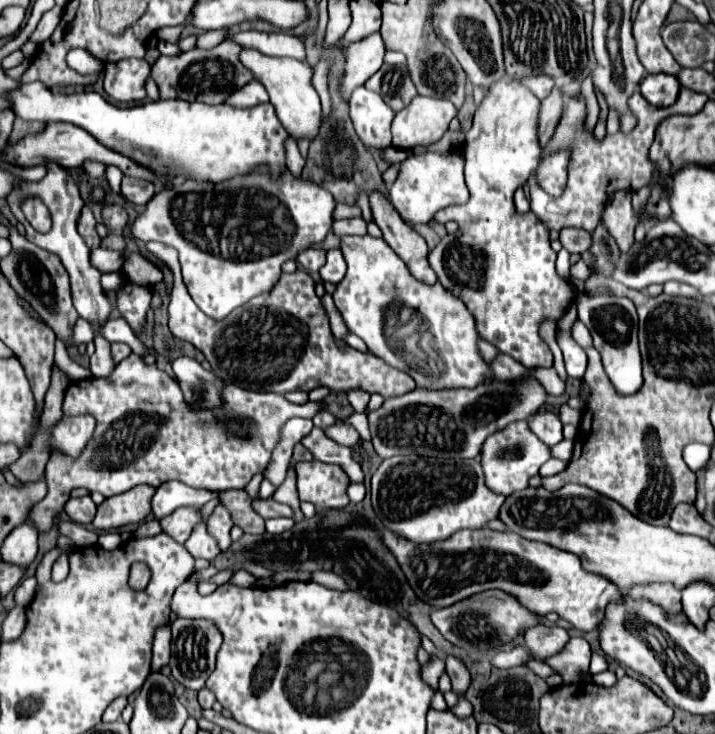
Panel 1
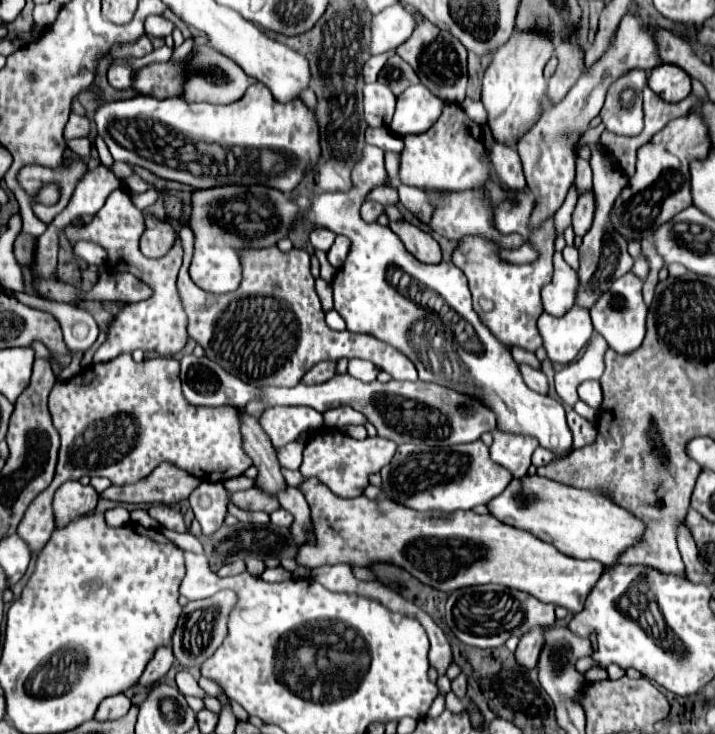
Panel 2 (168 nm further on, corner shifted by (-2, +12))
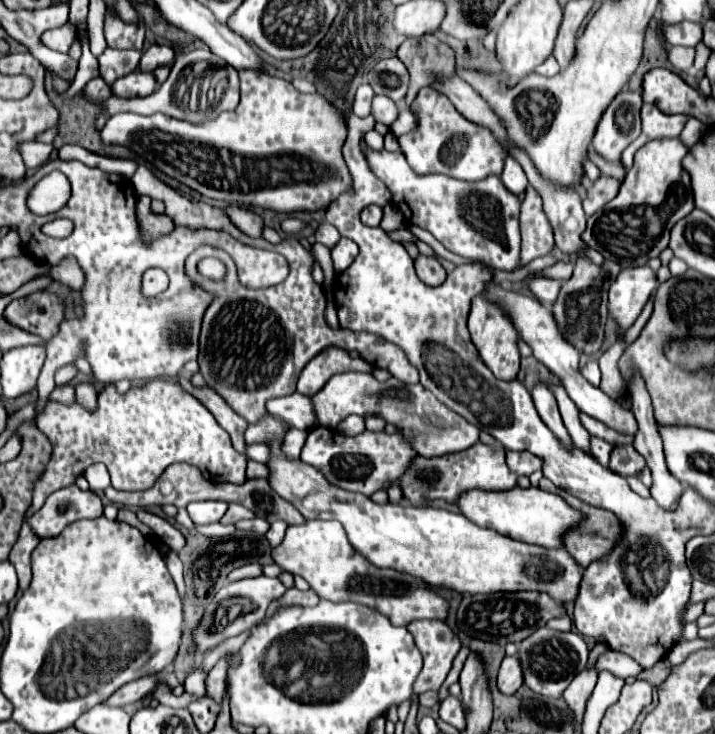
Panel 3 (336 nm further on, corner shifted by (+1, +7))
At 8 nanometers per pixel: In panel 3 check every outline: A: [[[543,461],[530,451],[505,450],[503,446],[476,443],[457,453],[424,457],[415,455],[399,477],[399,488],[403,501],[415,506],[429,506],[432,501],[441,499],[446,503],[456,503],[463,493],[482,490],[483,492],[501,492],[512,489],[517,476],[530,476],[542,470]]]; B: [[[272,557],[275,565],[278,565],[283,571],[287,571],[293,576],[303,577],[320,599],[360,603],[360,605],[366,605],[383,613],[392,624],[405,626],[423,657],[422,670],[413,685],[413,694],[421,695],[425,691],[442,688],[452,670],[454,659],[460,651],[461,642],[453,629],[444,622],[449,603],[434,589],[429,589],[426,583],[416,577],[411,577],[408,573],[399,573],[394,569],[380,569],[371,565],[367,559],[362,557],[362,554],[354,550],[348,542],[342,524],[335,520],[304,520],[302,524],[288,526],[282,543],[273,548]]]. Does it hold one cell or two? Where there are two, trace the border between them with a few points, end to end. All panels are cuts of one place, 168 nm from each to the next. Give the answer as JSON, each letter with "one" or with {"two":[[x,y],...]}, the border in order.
{"A":{"two":[[505,450],[505,463],[516,476]]},"B":{"two":[[443,620],[438,618],[419,618],[411,620],[405,626]]}}

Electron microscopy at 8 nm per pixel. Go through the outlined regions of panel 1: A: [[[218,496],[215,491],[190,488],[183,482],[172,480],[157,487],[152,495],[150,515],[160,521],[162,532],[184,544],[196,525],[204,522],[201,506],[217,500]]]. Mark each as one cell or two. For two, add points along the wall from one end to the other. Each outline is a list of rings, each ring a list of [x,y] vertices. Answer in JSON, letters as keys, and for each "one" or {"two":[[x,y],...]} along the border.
{"A":{"two":[[200,507],[177,507],[160,521]]}}

